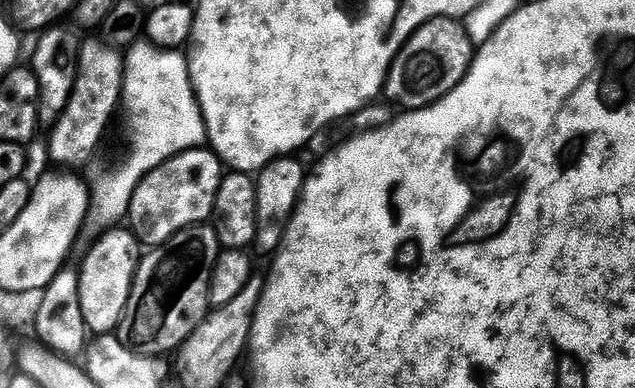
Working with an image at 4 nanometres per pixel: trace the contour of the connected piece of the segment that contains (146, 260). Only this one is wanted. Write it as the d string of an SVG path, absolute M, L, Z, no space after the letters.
M211 225L183 228L163 246L153 246L141 258L133 277L132 292L118 328L122 345L145 357L180 348L210 314L210 277L221 250L216 229Z

